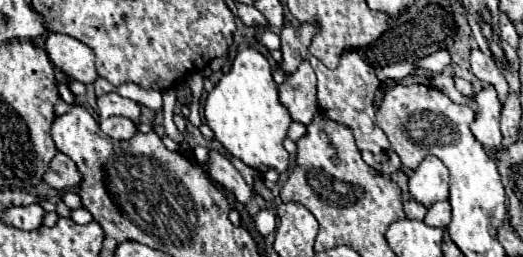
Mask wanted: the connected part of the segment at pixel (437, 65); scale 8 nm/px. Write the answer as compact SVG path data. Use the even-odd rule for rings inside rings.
M445 49L435 51L435 53L431 53L431 55L427 55L427 57L423 57L423 59L417 61L419 69L431 71L431 73L441 73L441 71L445 71L445 67L447 67L449 63L451 63L451 57L449 57L449 53L447 53Z

